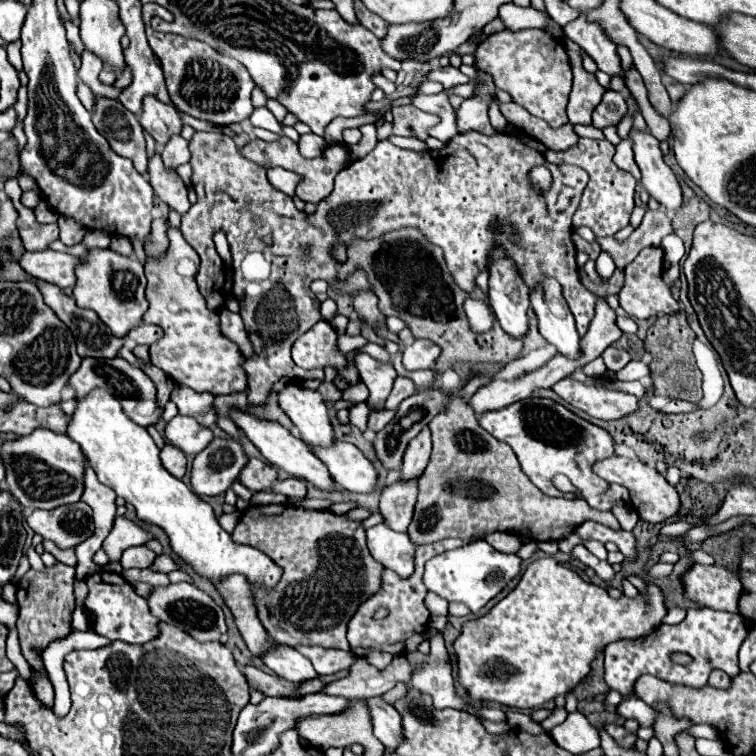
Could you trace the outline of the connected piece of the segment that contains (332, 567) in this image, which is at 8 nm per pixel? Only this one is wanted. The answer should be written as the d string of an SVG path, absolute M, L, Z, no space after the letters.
M289 504L251 506L243 512L237 528L233 530L233 540L259 548L283 568L279 584L271 592L257 592L255 596L259 620L277 644L349 650L349 642L345 638L347 624L367 596L373 596L377 590L381 590L381 576L385 570L381 564L377 564L377 560L373 560L365 544L365 530L359 522L351 522L345 516L335 516L327 510L303 510Z

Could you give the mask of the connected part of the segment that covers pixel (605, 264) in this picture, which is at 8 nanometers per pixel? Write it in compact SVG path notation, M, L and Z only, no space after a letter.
M601 252L601 256L597 258L597 272L599 272L599 276L611 278L613 270L615 270L615 262L613 262L611 254L607 254L607 252Z

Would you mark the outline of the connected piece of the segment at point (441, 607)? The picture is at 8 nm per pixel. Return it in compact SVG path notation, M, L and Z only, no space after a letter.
M428 592L425 598L425 605L430 611L431 615L448 615L448 605L447 600L437 596L433 592Z

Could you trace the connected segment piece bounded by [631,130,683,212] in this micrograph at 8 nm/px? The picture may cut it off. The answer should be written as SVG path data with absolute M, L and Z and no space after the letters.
M631 130L635 162L641 170L641 186L655 198L665 210L677 212L683 206L683 192L675 172L665 164L659 150L659 140L649 132Z

